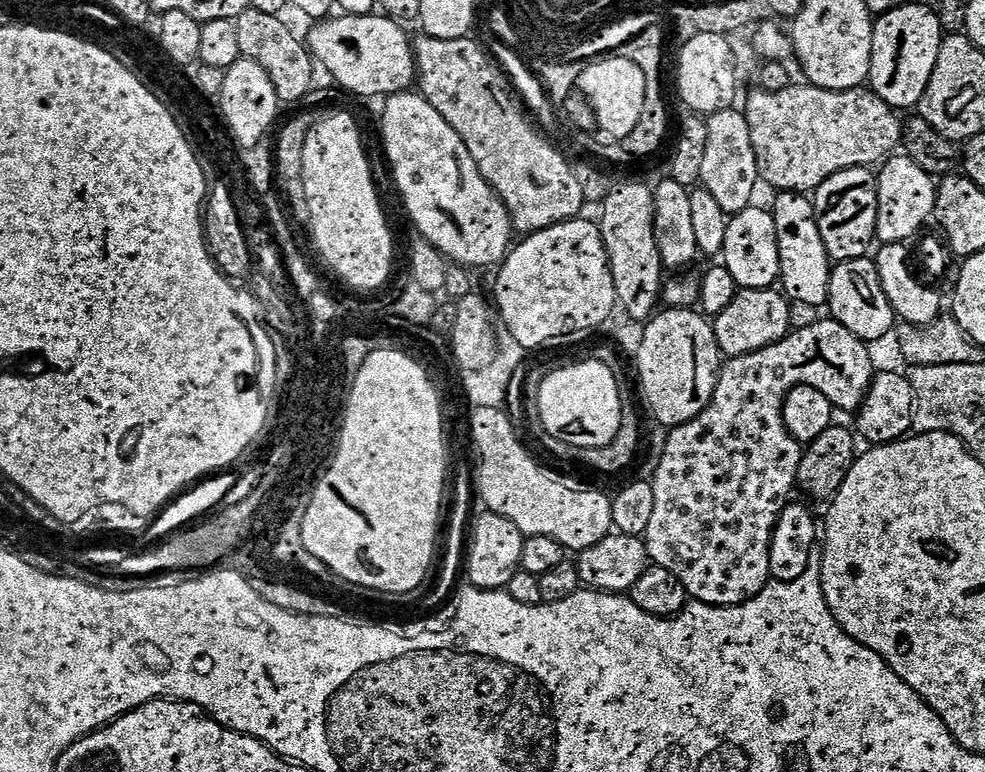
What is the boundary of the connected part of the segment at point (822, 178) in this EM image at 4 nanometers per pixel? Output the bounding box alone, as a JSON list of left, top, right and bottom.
[742,82,902,193]

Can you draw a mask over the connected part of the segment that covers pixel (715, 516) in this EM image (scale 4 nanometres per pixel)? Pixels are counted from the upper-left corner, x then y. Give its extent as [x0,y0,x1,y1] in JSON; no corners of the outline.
[642,318,874,606]

